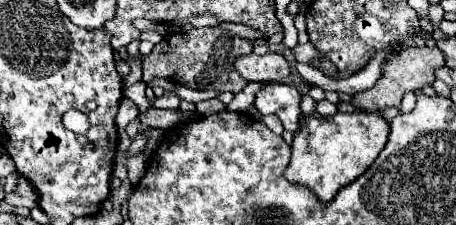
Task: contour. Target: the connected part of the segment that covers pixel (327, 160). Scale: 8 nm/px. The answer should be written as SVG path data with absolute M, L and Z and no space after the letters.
M336 112L330 118L308 116L304 118L302 130L294 134L292 162L284 170L284 178L288 182L306 186L322 204L326 204L334 198L334 194L338 194L344 186L354 182L370 168L386 144L388 132L390 126L384 122L380 112Z

